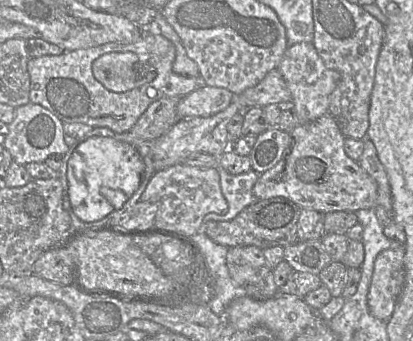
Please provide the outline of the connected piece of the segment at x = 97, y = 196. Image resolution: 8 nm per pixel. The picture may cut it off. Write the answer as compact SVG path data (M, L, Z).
M92 136L69 147L60 168L63 191L68 191L73 213L97 229L109 223L113 215L124 208L125 202L141 185L144 177L144 163L140 155L131 145L115 137Z

